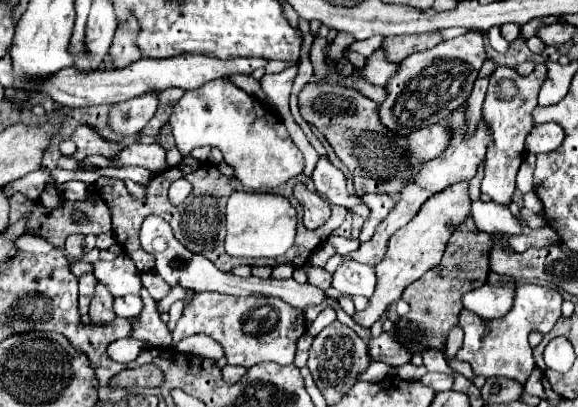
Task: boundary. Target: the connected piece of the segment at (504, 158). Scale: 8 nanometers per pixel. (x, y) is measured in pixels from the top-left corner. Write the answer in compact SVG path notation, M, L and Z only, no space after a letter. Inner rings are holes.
M537 64L529 76L519 76L513 68L501 66L489 78L489 90L483 104L483 120L493 130L495 144L489 148L489 154L485 160L485 176L481 180L481 192L487 194L497 204L503 204L503 206L511 204L511 198L515 192L515 176L525 156L525 138L529 130L533 128L531 112L537 106L537 92L545 78L547 78L545 64ZM509 82L517 86L517 92L511 98L503 98L501 84L509 84Z

